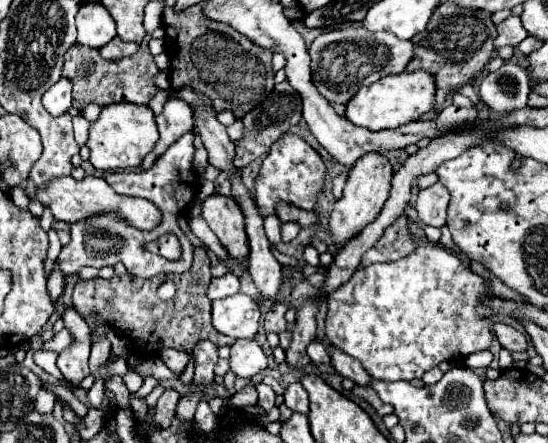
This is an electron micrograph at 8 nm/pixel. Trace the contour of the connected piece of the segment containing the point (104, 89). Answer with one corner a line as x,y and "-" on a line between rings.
144,40
144,44
140,46
140,50
134,56
114,60
114,62
100,58
98,50
94,50
94,48
74,44
70,48
70,52
66,52
62,76
70,78
74,82
72,106
82,112
90,102
94,102
98,106
108,106
114,102
132,102
132,104
148,106
152,96
156,96
156,92
158,92
158,86
154,84
154,78
158,72
160,72
160,68
156,66
154,56
148,50
148,42

